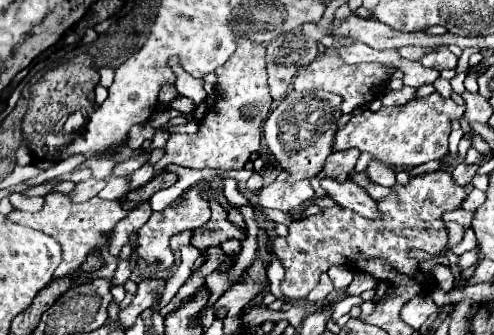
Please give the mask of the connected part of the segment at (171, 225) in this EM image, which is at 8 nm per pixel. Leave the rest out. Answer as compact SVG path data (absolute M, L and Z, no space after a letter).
M196 186L188 192L184 192L184 202L180 206L174 206L174 208L166 208L162 212L152 212L150 220L138 230L138 246L136 246L136 252L140 258L148 260L148 264L154 264L162 270L170 268L172 262L174 262L174 256L172 256L172 250L170 250L170 238L178 232L184 232L184 230L196 230L200 226L204 226L208 220L210 220L210 206L206 200L202 200L198 196L202 186Z

